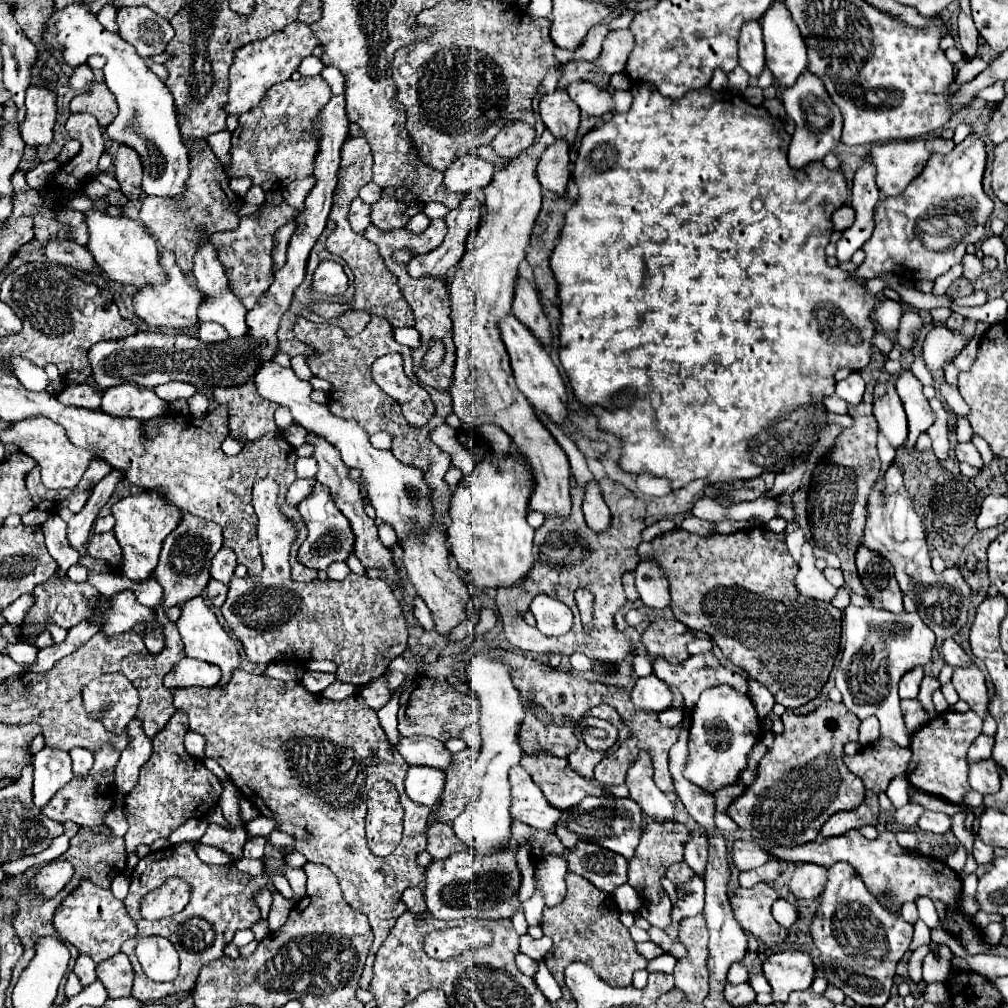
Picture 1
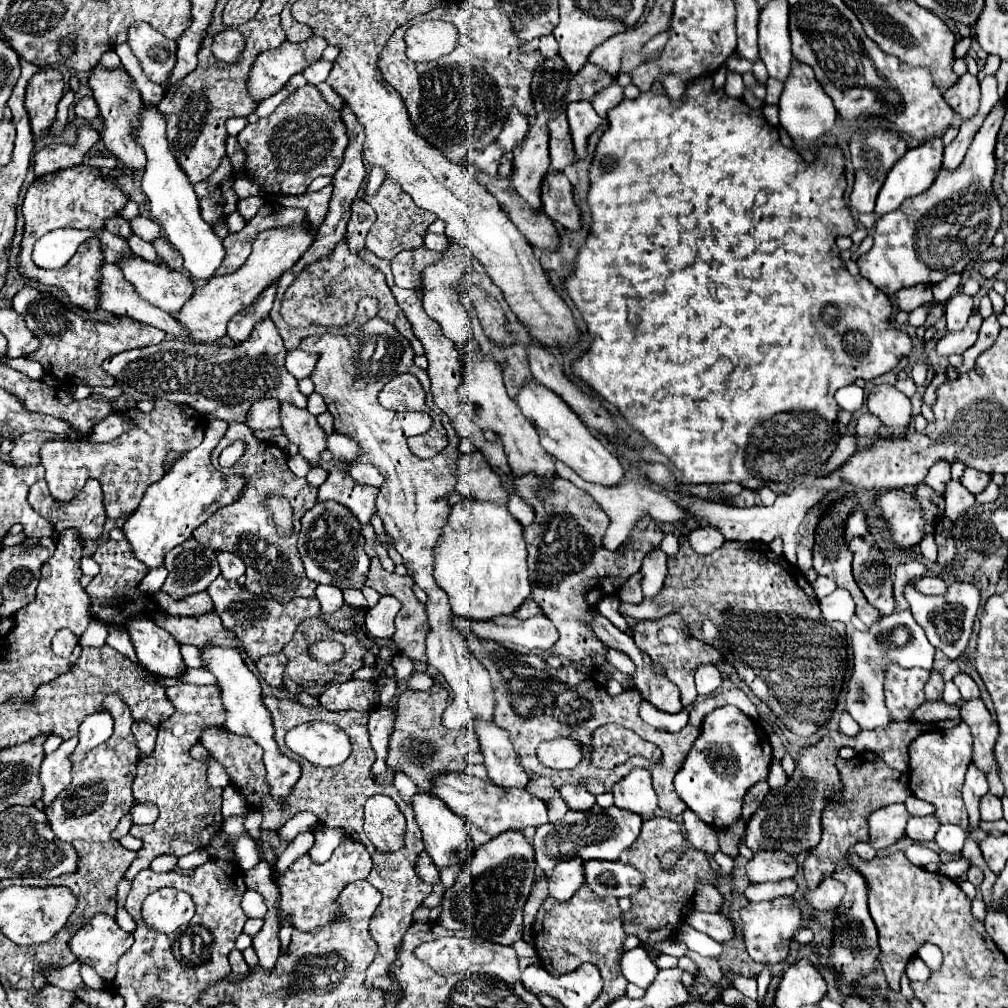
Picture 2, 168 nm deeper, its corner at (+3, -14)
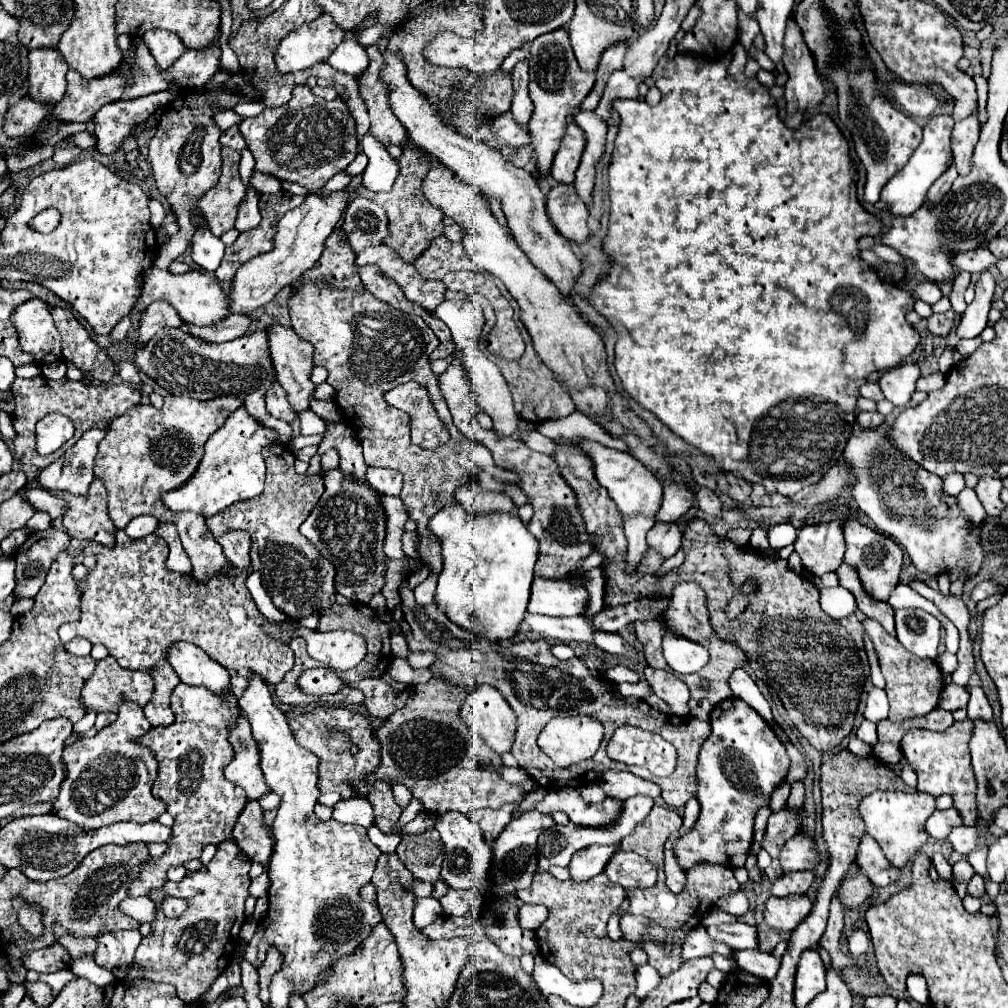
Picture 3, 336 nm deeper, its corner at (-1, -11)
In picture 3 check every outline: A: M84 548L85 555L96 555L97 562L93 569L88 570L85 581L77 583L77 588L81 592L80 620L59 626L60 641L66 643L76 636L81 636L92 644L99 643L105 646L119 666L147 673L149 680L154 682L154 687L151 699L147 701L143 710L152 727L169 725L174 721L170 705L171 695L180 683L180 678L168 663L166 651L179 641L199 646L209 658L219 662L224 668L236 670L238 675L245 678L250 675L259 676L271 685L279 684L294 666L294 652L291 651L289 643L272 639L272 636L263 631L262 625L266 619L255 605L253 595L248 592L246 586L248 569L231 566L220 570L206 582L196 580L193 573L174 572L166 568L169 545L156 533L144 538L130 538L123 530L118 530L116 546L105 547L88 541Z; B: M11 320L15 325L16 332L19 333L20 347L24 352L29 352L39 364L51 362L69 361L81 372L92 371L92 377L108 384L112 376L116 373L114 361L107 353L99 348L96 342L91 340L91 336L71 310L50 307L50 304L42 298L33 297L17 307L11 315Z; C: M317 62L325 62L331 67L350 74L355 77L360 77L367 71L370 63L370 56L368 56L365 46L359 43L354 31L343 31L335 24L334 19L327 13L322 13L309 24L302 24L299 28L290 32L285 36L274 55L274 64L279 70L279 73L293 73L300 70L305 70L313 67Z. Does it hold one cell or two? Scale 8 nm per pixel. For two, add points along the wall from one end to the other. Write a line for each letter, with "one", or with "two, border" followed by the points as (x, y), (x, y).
A: one
B: two, border (52, 307), (50, 309), (51, 318), (61, 336), (62, 359)
C: two, border (347, 32), (335, 47), (324, 61)

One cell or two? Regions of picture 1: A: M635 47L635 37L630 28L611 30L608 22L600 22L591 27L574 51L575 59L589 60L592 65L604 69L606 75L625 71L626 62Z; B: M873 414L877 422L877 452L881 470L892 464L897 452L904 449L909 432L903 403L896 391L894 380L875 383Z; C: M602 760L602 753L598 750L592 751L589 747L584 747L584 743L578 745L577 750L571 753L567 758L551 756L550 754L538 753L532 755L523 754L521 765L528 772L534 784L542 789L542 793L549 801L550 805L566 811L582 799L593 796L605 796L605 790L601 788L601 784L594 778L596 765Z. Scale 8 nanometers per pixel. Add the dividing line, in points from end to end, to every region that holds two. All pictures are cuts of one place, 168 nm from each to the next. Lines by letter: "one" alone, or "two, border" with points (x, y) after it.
A: two, border (611, 30), (602, 41), (598, 55), (591, 62)
B: two, border (878, 431), (885, 436), (897, 451)
C: two, border (567, 758), (567, 764), (579, 775), (587, 779), (594, 779)

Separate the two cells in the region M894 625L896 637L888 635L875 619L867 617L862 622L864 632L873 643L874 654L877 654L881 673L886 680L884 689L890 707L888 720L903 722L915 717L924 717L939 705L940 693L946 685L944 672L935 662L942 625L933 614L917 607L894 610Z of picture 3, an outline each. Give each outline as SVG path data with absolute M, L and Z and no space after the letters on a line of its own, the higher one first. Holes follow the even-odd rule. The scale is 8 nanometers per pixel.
M911 607L894 610L896 637L914 656L935 661L938 657L942 625L930 612Z
M865 618L862 622L864 632L873 643L874 654L881 673L886 680L885 693L890 707L888 720L891 722L903 722L903 720L924 717L939 705L940 693L943 691L944 672L939 664L933 660L920 658L907 651L897 637L888 635L888 632L878 624L877 620Z

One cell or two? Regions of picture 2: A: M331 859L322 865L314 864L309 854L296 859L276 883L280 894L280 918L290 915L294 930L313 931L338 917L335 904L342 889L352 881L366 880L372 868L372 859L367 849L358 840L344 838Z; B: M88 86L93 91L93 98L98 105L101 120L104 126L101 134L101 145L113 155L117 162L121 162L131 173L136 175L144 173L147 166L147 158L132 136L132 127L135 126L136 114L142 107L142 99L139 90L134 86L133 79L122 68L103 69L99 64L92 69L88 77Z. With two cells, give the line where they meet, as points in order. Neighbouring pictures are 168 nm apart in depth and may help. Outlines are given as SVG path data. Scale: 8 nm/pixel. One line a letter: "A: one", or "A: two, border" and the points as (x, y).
A: one
B: one

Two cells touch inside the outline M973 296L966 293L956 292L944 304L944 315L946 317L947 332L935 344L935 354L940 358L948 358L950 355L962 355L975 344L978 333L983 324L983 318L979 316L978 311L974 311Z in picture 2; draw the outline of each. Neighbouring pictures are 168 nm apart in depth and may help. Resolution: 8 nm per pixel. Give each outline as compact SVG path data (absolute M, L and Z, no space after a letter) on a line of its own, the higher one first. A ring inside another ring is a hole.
M956 292L944 304L944 315L946 317L947 331L957 332L963 329L974 312L973 296L966 293Z
M978 311L972 312L970 319L963 329L957 332L947 331L935 344L935 354L940 358L948 358L950 355L962 355L975 344L978 333L983 324L983 318Z

